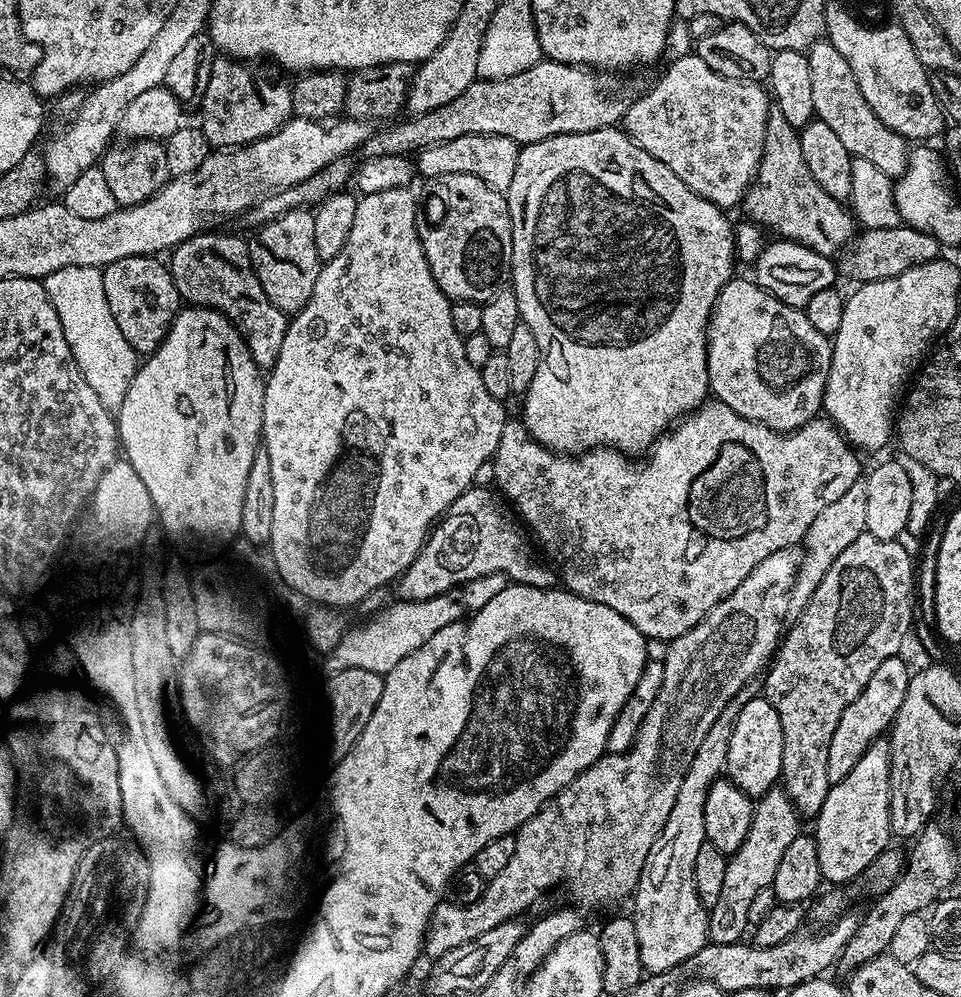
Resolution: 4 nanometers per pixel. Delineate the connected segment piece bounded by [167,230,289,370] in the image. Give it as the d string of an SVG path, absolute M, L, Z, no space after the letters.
M201 231L171 249L172 260L169 259L167 265L174 286L181 301L192 306L212 308L227 317L240 331L255 364L267 370L277 360L278 351L282 348L289 317L278 306L274 306L270 298L266 298L266 290L262 290L262 282L258 282L252 266L248 240L231 236L228 232L208 231Z

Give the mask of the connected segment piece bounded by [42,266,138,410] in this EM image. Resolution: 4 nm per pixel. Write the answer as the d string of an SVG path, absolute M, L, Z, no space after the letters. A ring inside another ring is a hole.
M62 266L62 270L43 277L42 283L58 314L58 322L62 322L62 334L66 334L68 349L74 354L74 362L78 362L78 370L82 370L94 394L98 394L109 410L119 409L136 373L138 354L130 342L126 342L122 330L118 330L114 314L110 314L103 271L94 266Z

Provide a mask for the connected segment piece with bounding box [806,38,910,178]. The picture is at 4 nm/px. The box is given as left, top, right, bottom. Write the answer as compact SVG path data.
M827 38L817 40L807 49L806 55L810 62L815 119L826 122L826 126L830 126L834 134L838 134L842 146L846 146L851 156L874 163L888 177L900 177L908 164L909 141L890 130L890 126L886 126L886 122L882 122L882 118L878 118L878 114L870 110L870 102L862 98L862 90L850 70L850 62L846 62L846 58L842 58L842 54L834 50Z

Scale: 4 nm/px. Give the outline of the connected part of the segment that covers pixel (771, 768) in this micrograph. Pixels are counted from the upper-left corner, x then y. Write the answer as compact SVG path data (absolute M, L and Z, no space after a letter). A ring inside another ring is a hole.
M758 694L753 700L746 702L746 706L742 706L736 723L732 726L728 743L726 776L745 795L759 798L765 796L771 788L777 787L781 770L782 722L774 706L770 706L770 702L765 700L763 695Z

